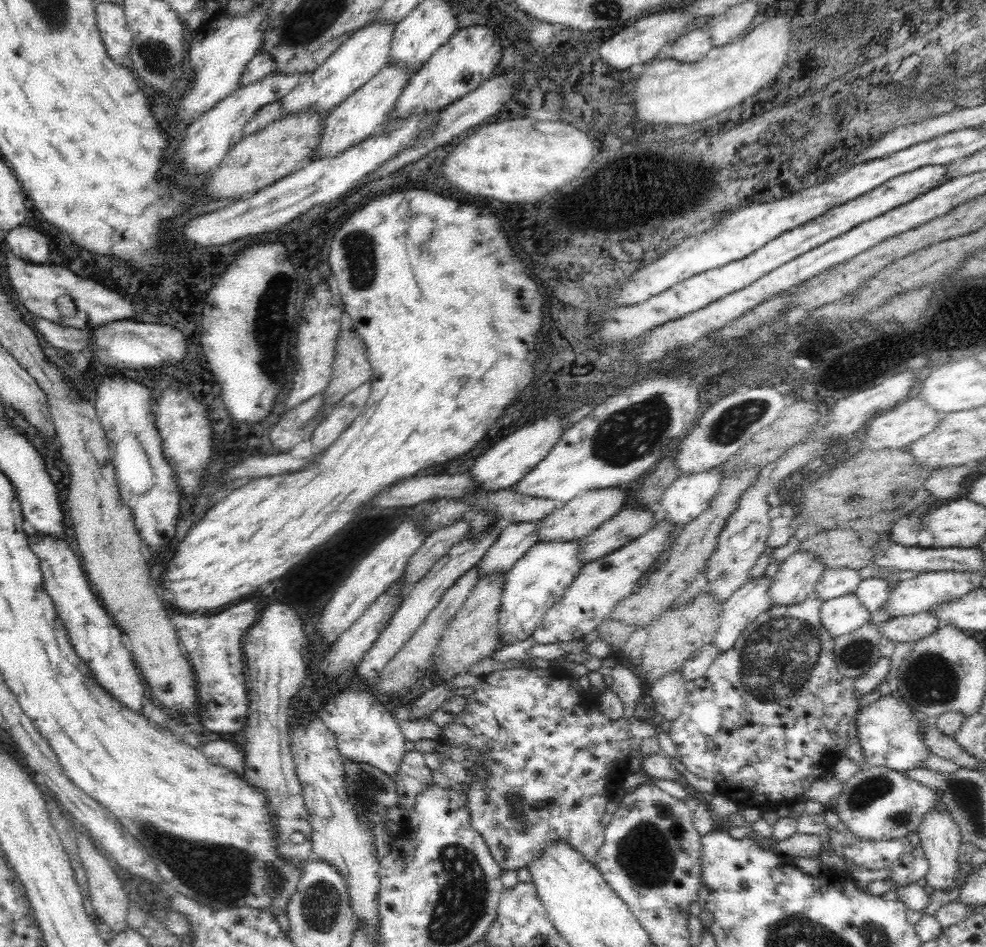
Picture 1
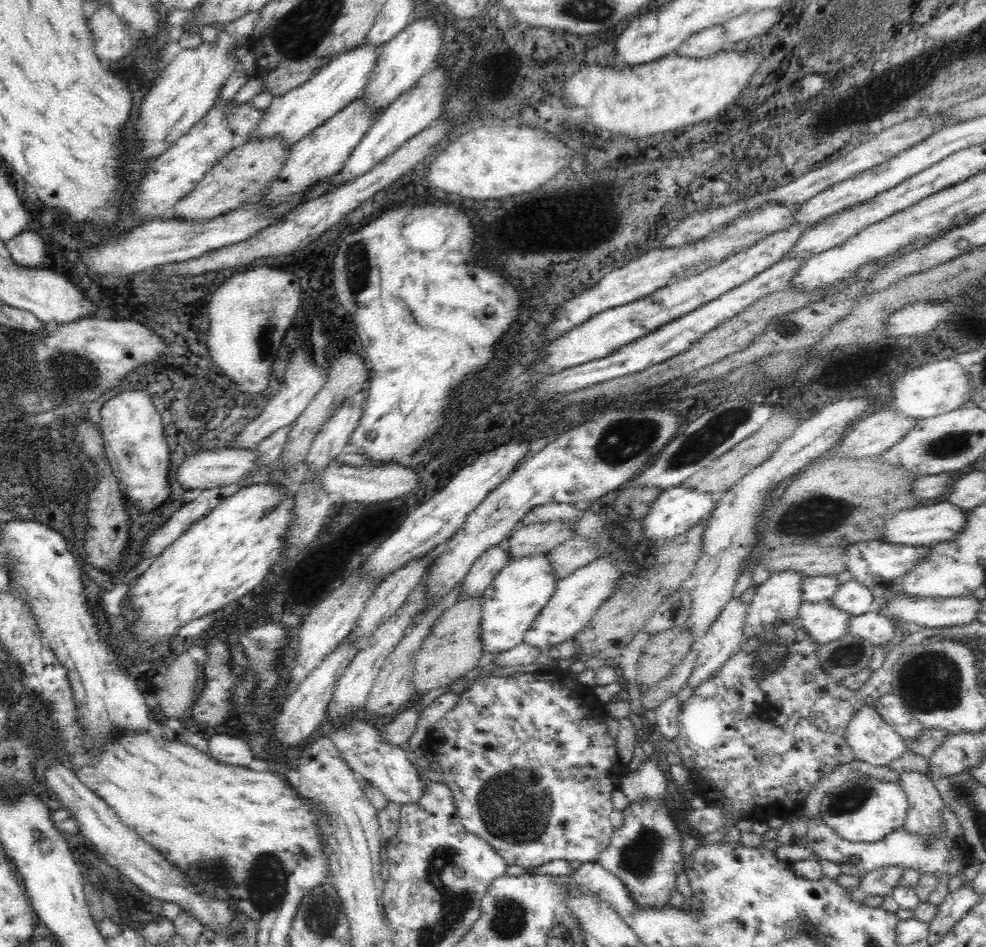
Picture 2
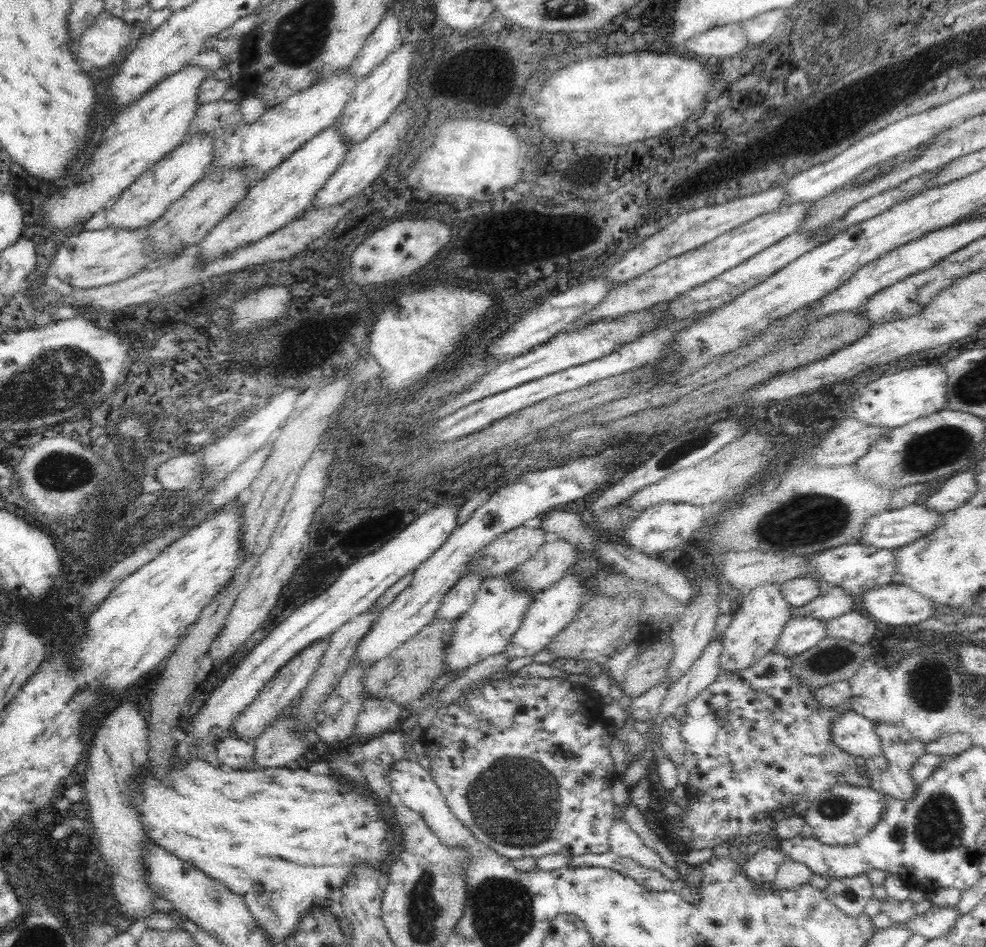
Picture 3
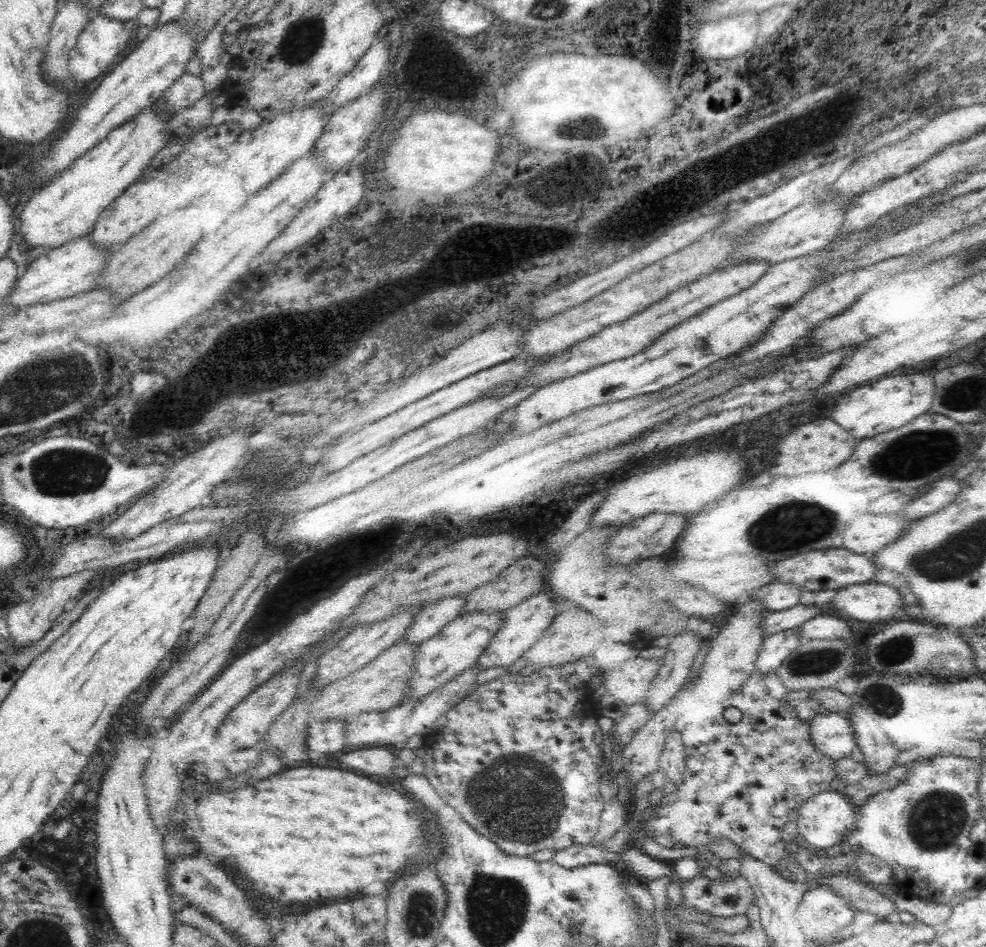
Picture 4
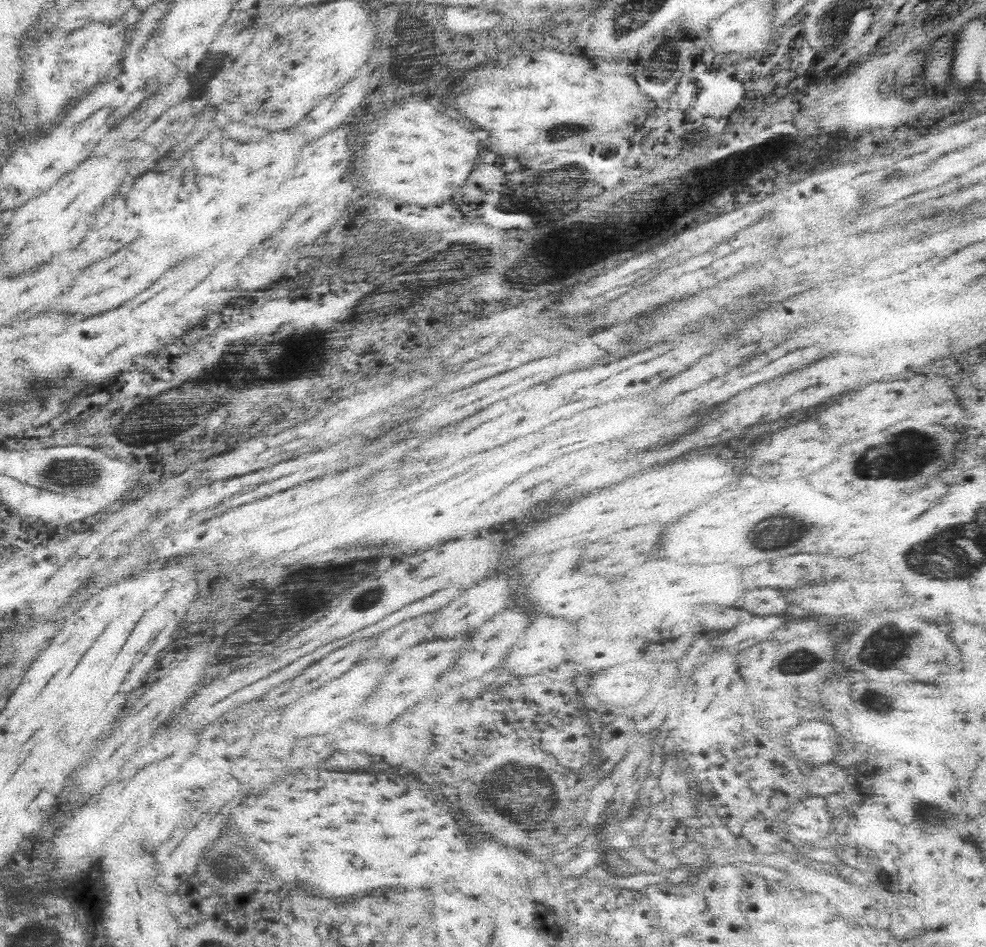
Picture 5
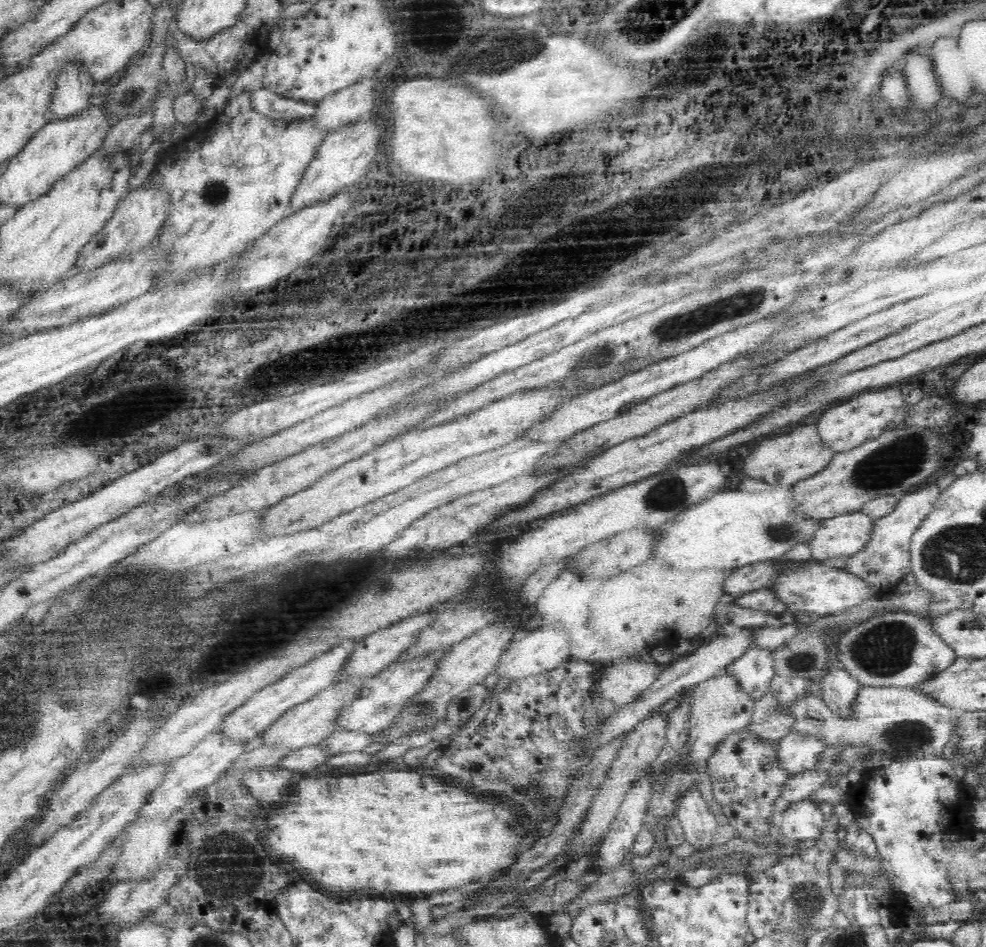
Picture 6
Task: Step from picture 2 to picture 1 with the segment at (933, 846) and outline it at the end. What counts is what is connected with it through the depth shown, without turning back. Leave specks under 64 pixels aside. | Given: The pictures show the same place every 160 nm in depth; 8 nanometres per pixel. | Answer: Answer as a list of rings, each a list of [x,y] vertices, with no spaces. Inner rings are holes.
[[[828,807],[820,812],[820,815],[826,821],[826,833],[831,850],[860,870],[888,869],[896,862],[897,857],[912,852],[919,846],[919,840],[915,835],[890,840],[857,839]]]

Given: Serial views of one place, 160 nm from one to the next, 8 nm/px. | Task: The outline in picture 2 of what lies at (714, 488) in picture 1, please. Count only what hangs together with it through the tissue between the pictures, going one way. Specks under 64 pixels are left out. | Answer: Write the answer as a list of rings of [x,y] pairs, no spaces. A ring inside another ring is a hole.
[[[676,486],[666,491],[661,491],[658,498],[650,506],[648,515],[643,518],[642,532],[653,544],[659,544],[672,540],[672,538],[684,534],[687,530],[694,529],[700,522],[708,518],[710,512],[715,508],[715,497],[706,493]]]

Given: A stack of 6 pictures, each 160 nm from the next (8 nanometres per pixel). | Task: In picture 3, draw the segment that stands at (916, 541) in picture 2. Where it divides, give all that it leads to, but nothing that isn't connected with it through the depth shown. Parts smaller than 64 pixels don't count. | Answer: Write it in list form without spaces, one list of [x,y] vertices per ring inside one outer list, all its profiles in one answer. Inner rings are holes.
[[[908,506],[898,510],[891,508],[868,518],[857,542],[892,551],[935,530],[940,518],[940,514],[928,511],[925,506]]]

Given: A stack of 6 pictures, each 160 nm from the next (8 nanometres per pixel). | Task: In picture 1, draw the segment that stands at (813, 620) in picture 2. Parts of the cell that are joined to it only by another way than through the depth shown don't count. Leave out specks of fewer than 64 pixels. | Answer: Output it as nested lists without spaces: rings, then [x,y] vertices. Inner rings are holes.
[[[853,594],[820,602],[818,619],[832,638],[850,634],[870,622],[870,613]]]

